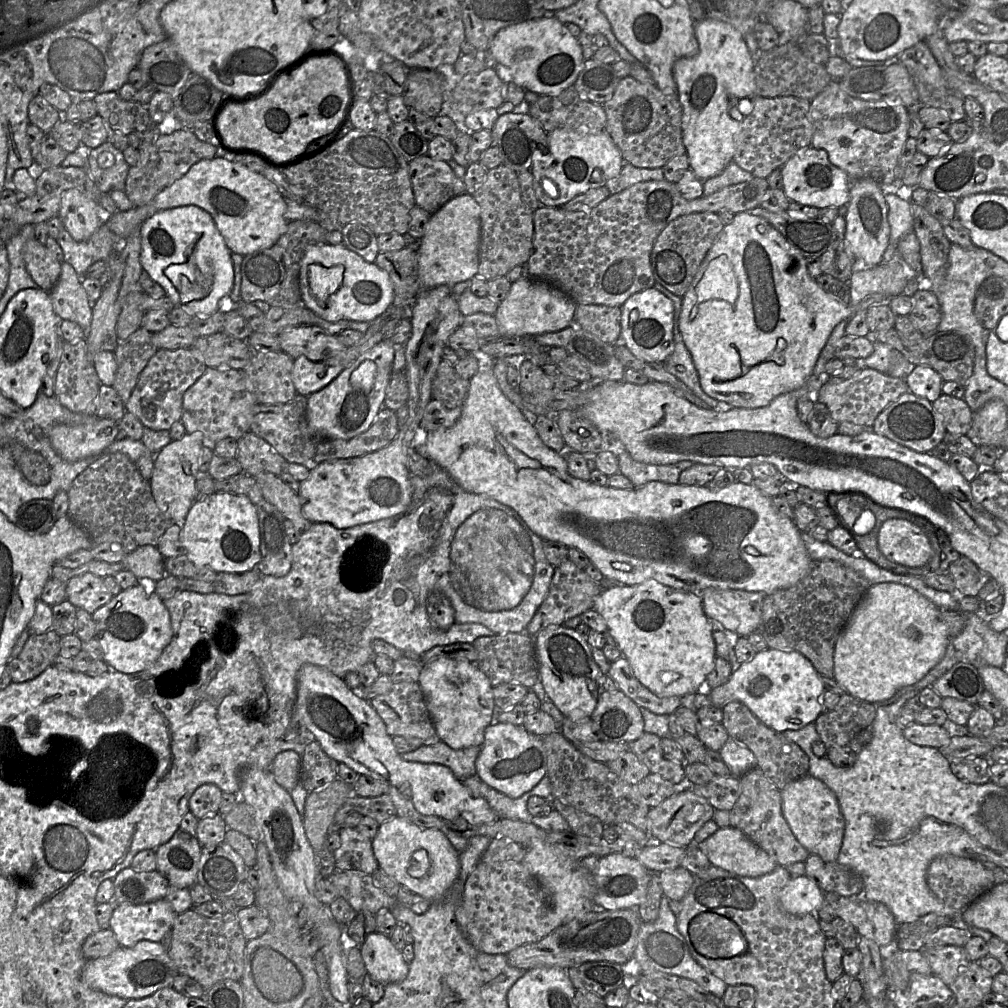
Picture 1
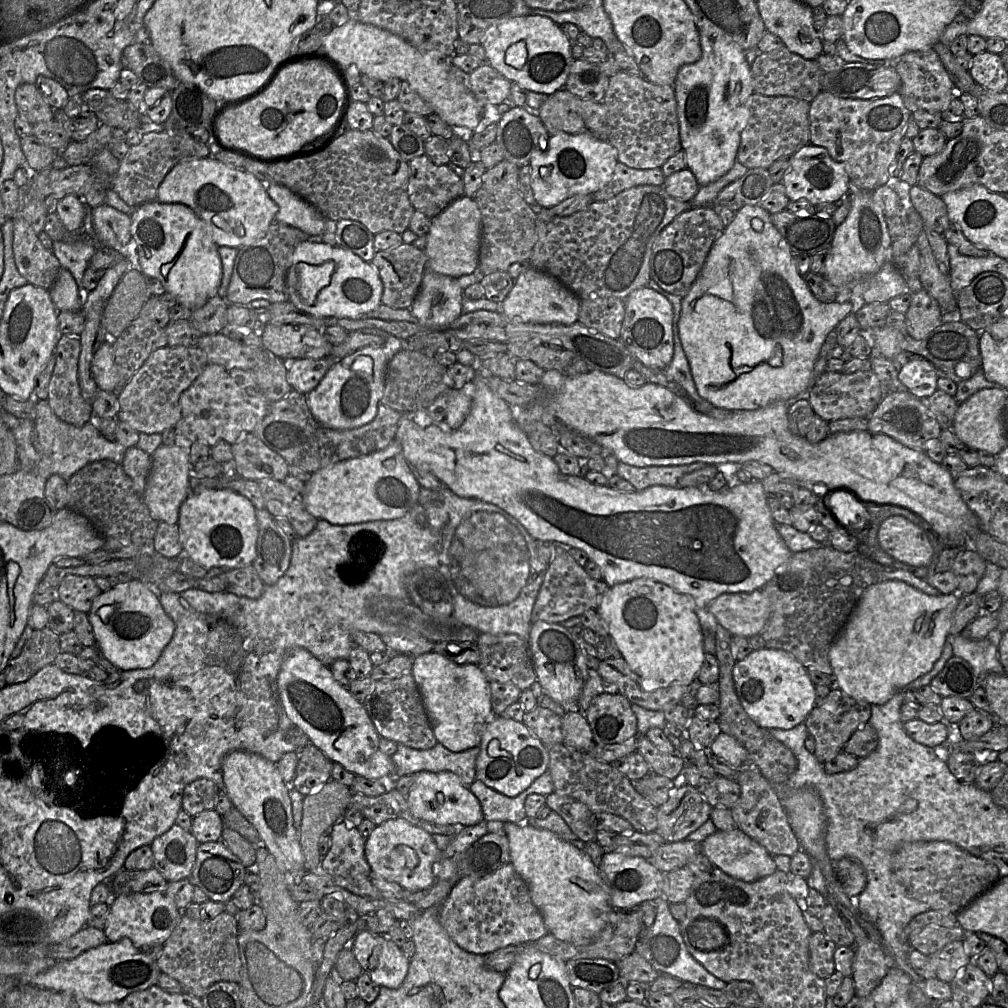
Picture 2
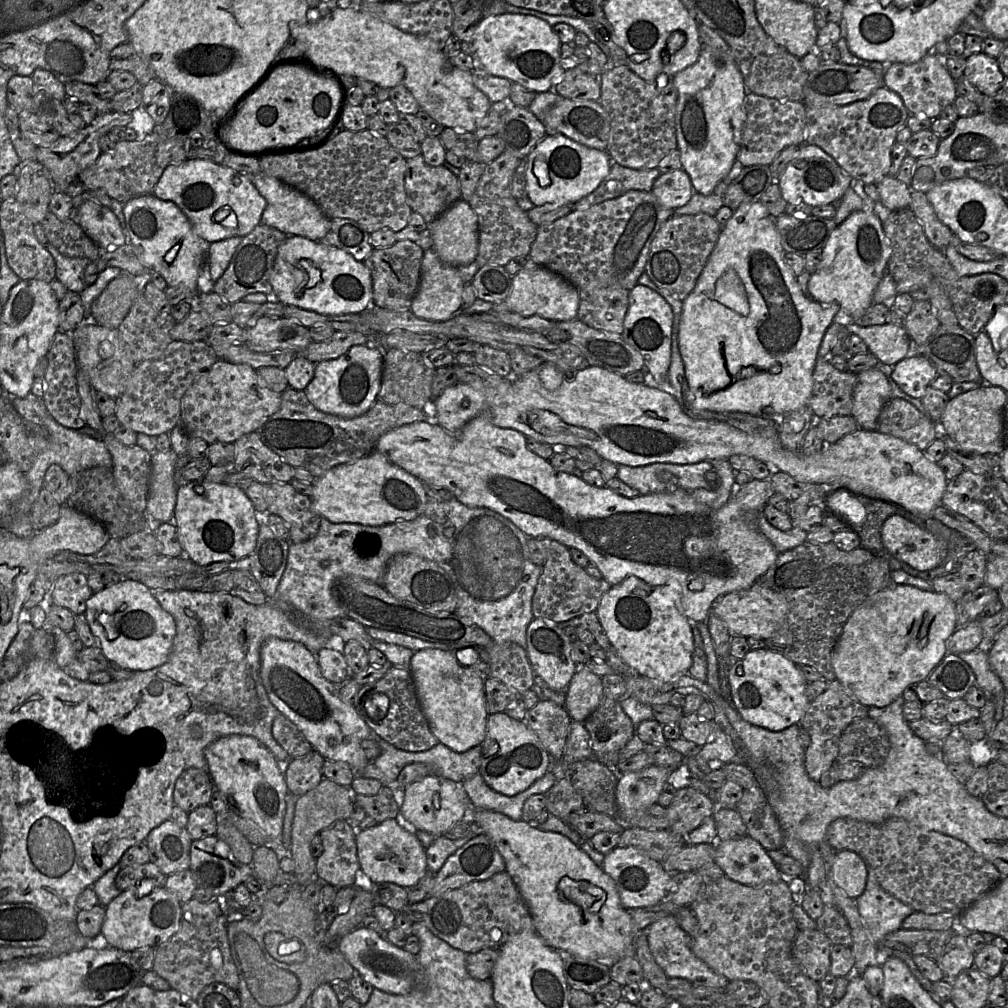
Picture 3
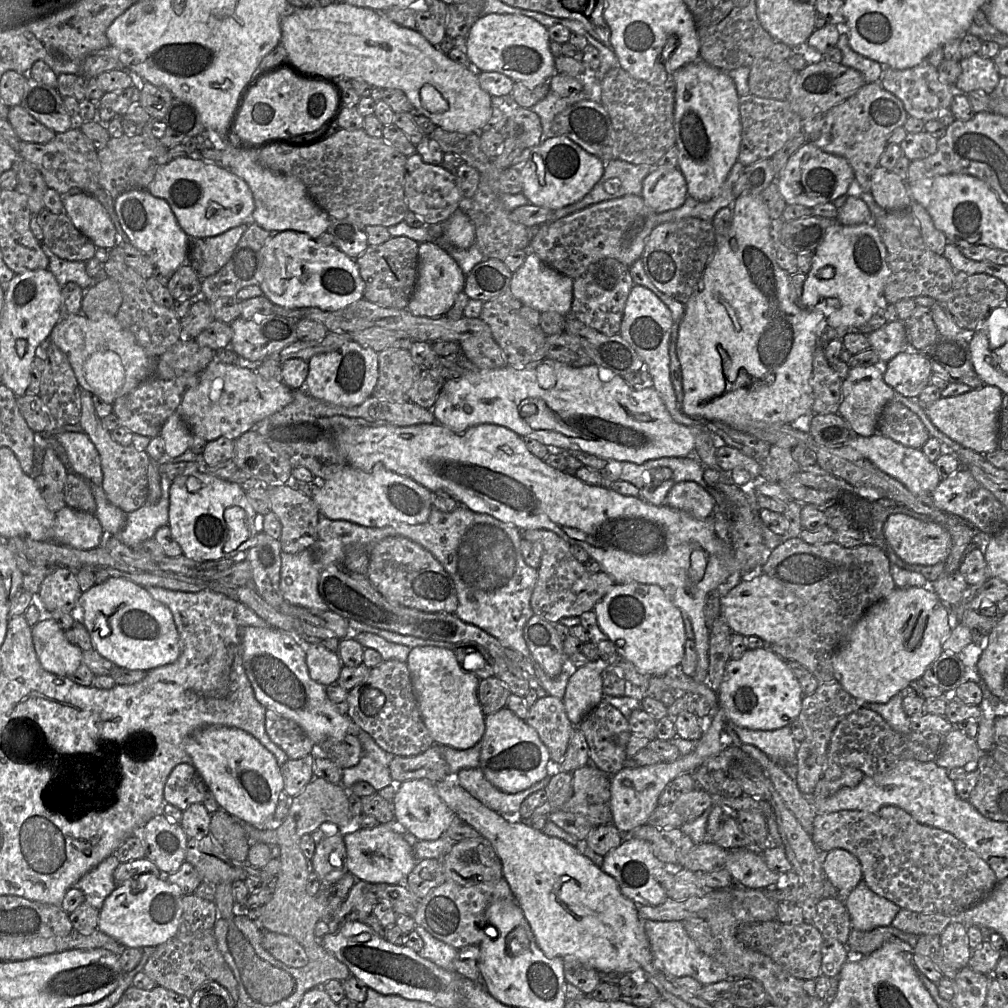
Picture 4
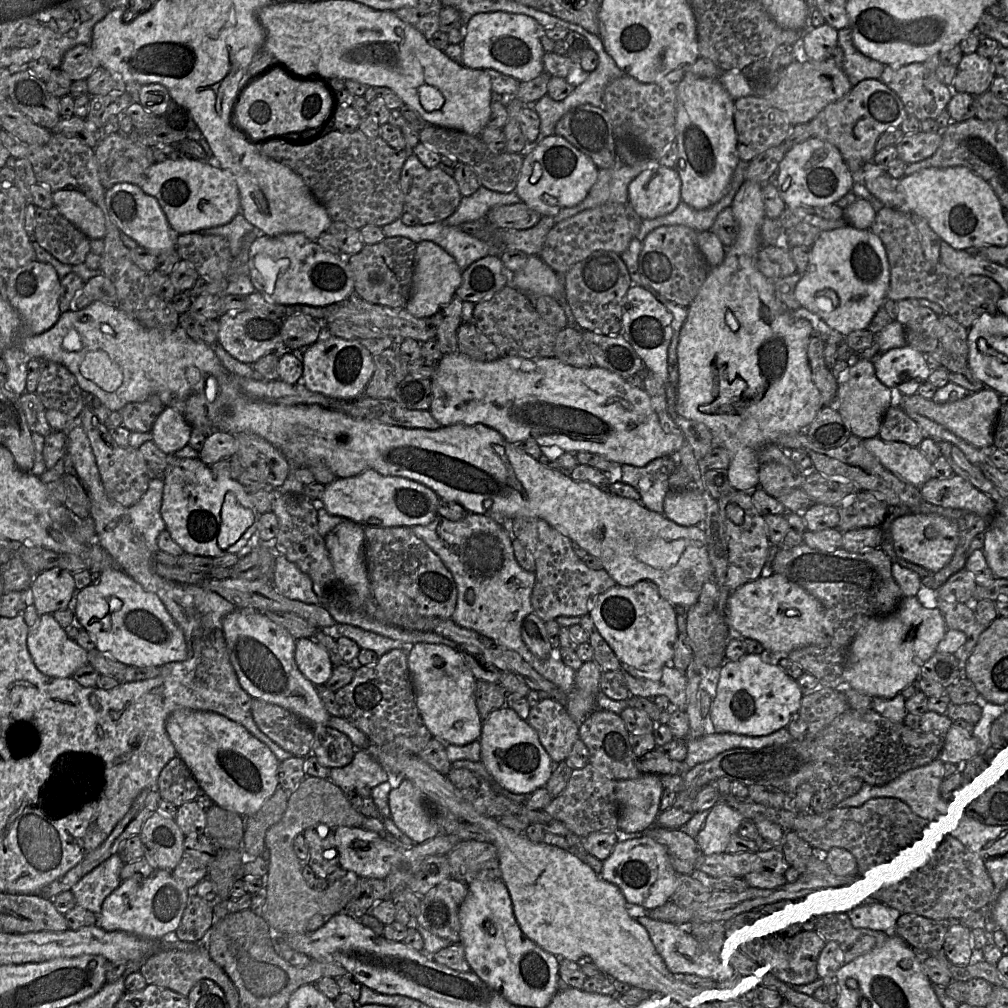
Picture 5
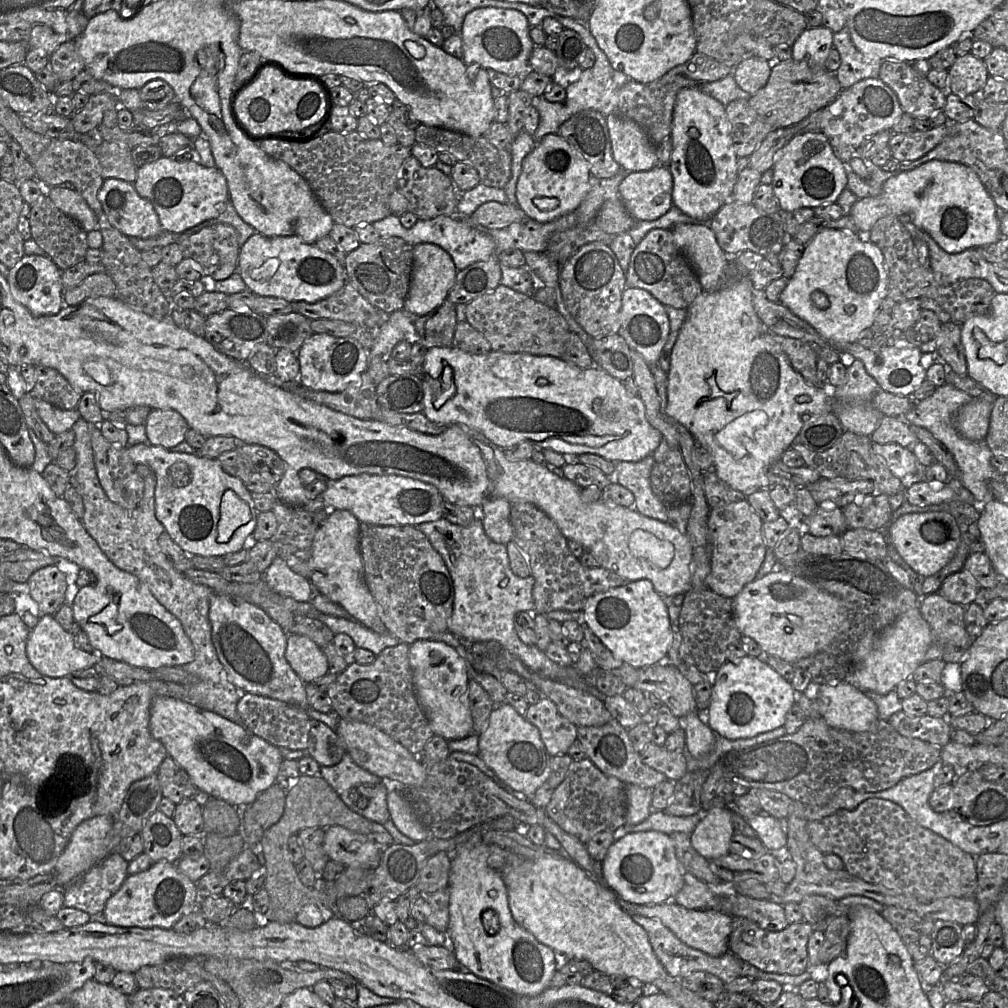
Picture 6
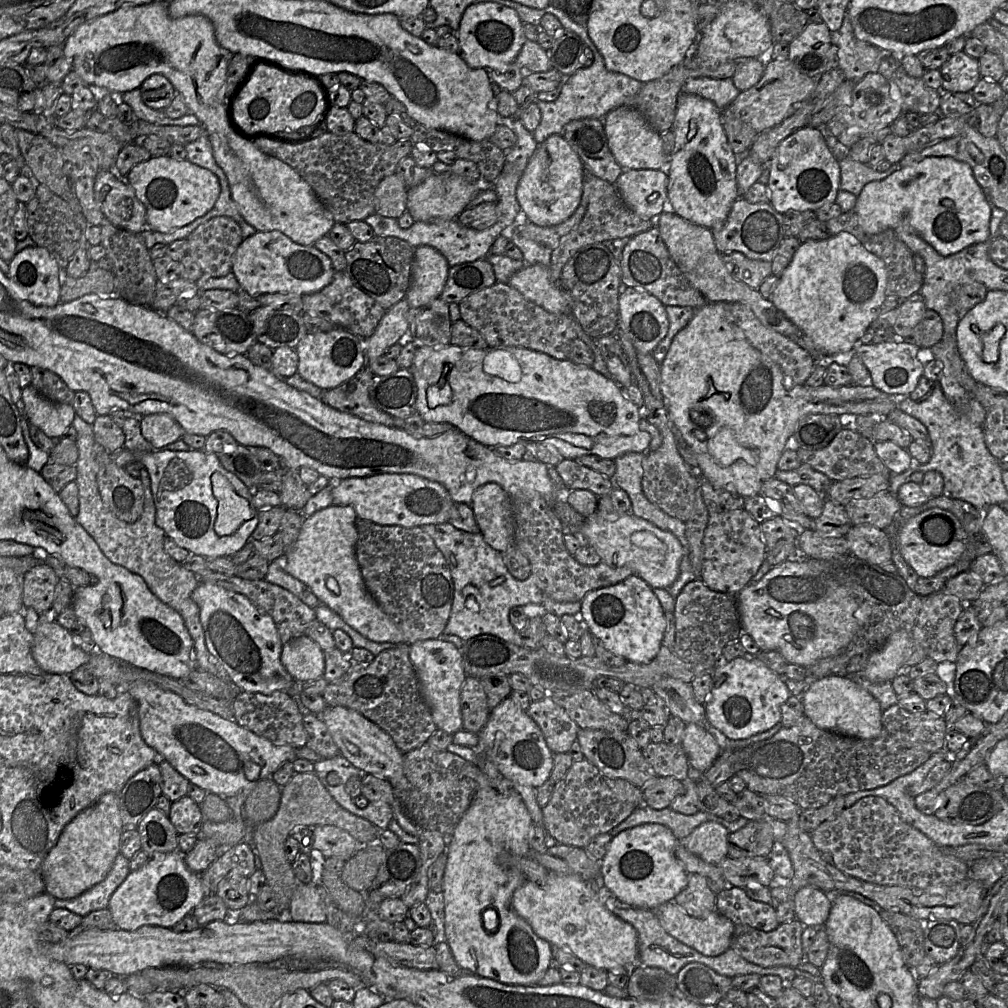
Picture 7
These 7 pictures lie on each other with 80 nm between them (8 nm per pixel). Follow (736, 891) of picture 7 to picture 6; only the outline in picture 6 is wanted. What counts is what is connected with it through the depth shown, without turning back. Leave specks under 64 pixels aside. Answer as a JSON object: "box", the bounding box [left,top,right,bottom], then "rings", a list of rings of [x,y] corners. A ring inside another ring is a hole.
{"box":[732,894,789,932],"rings":[[[740,894],[735,895],[732,917],[747,918],[762,929],[772,932],[781,931],[789,925],[782,905],[769,900],[753,899]]]}

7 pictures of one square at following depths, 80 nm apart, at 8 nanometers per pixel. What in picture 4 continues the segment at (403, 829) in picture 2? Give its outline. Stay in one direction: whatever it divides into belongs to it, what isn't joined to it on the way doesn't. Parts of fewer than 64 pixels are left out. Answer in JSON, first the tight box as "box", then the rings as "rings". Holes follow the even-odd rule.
{"box":[344,823,417,884],"rings":[[[390,823],[373,829],[359,829],[344,835],[347,852],[347,869],[357,880],[373,884],[401,884],[417,863],[413,847],[391,828]]]}

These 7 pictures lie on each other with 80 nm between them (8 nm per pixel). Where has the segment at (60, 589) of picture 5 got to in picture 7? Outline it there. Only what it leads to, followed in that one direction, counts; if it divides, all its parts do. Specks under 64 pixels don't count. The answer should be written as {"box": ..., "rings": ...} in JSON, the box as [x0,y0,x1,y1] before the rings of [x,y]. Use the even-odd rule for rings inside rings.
{"box":[23,563,60,616],"rings":[[[38,563],[23,578],[24,607],[33,608],[40,616],[50,616],[55,588],[60,577],[47,564]]]}

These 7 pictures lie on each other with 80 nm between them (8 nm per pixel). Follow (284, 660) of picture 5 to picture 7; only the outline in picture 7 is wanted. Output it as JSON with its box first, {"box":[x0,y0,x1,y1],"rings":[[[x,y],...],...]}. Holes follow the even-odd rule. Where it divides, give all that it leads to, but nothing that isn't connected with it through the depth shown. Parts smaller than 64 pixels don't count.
{"box":[191,580,295,694],"rings":[[[201,580],[191,597],[199,607],[208,651],[219,661],[239,691],[271,694],[292,687],[295,680],[281,663],[283,643],[270,615],[244,595],[207,581]]]}

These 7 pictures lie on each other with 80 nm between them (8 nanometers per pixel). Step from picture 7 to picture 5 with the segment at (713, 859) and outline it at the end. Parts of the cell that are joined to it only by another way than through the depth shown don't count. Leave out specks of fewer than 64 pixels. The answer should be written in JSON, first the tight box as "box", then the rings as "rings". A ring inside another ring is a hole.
{"box":[695,803,743,855],"rings":[[[716,803],[695,838],[704,855],[726,852],[731,836],[737,833],[743,816],[727,805]]]}

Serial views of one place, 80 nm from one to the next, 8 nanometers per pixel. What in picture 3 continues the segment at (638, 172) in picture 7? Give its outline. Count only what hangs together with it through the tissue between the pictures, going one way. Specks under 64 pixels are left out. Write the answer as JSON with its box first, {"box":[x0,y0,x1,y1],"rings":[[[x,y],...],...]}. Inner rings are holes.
{"box":[651,168,694,210],"rings":[[[681,168],[661,173],[653,183],[651,193],[662,206],[675,210],[691,199],[694,190],[689,175]]]}

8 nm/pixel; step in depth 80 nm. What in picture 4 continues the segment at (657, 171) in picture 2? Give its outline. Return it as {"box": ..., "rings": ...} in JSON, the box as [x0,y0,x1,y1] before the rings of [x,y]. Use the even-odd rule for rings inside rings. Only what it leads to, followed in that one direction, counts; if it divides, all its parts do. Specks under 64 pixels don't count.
{"box":[548,159,656,222],"rings":[[[620,159],[605,162],[604,173],[592,190],[574,204],[551,213],[548,222],[554,222],[574,212],[625,195],[641,196],[643,180],[656,165],[632,164]]]}

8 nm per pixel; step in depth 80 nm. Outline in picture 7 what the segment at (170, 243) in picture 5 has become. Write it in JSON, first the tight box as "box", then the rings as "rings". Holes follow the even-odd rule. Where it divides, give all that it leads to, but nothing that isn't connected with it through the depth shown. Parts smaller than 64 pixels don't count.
{"box":[94,170,149,234],"rings":[[[100,170],[94,193],[101,211],[114,226],[136,234],[149,230],[146,208],[129,183],[118,180],[108,170]]]}

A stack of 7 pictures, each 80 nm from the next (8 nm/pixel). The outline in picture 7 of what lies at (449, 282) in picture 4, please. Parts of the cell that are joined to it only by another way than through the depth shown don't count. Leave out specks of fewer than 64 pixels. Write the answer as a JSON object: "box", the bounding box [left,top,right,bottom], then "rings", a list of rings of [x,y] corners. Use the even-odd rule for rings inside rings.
{"box":[405,246,447,308],"rings":[[[419,246],[414,250],[411,283],[405,299],[409,307],[416,308],[439,298],[447,280],[447,259],[431,246]]]}

